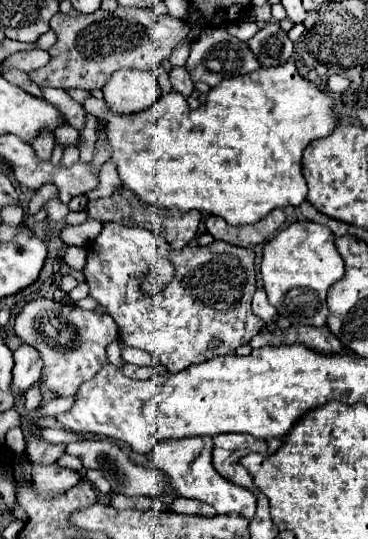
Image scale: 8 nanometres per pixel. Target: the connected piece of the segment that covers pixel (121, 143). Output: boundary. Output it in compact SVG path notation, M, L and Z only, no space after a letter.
M286 63L286 65L278 65L278 67L260 67L256 71L252 71L250 75L240 75L240 77L234 77L234 79L228 79L228 81L222 81L220 85L212 87L210 89L210 95L206 99L206 103L198 109L190 109L186 99L172 91L164 97L160 97L150 109L146 111L140 111L140 113L114 113L106 107L104 101L100 99L94 99L94 97L88 97L84 101L84 109L86 111L92 111L92 115L100 117L104 121L104 133L112 145L112 161L116 161L118 165L118 173L120 173L120 179L122 183L132 189L142 201L146 203L152 203L152 205L158 205L158 207L164 207L164 209L170 209L170 207L176 207L180 211L190 211L190 209L198 209L198 211L206 211L210 215L218 215L222 217L224 221L228 221L228 225L250 225L250 223L256 223L260 219L264 219L270 211L274 209L282 209L282 207L298 207L304 199L306 199L306 181L304 181L304 175L302 175L302 153L304 149L314 141L314 139L320 139L320 137L328 137L336 125L340 123L340 115L334 111L334 99L328 97L326 93L322 93L312 81L304 79L296 65L294 63Z

